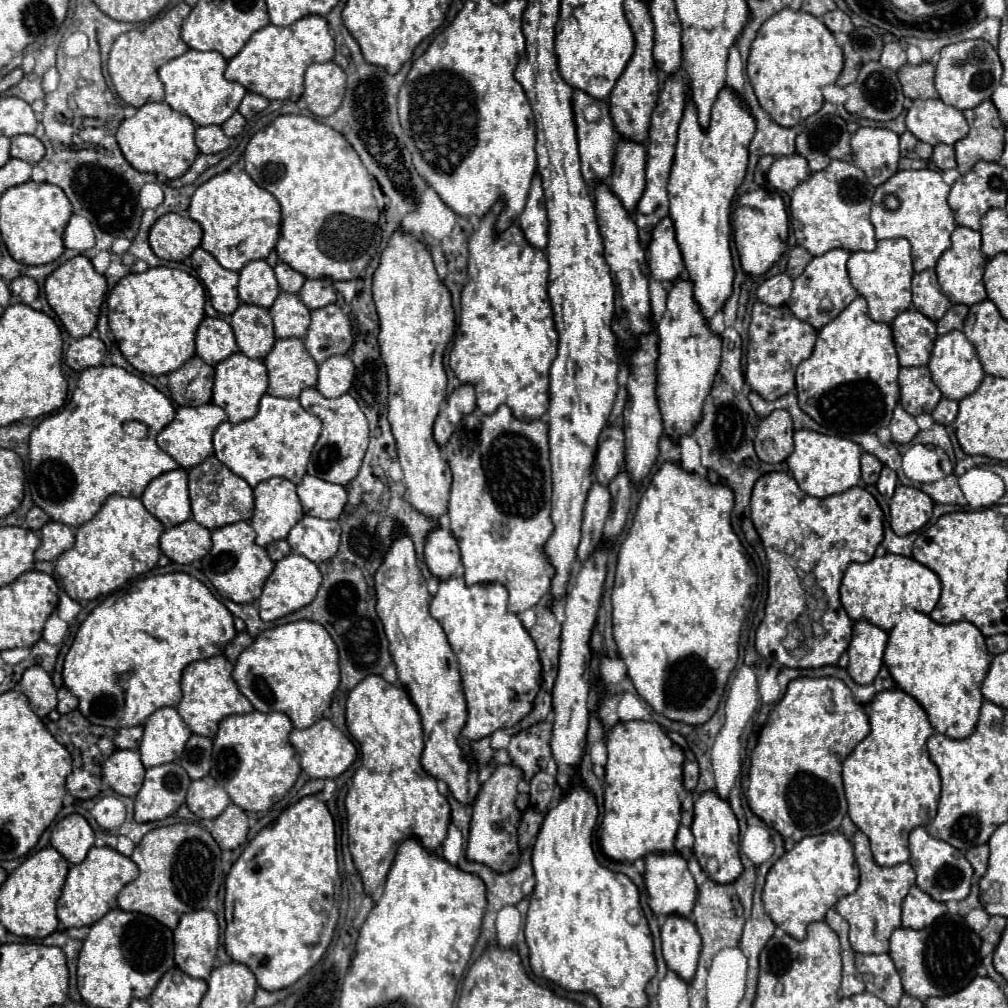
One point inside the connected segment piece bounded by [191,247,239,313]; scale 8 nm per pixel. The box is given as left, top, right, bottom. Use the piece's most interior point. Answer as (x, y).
(221, 283)

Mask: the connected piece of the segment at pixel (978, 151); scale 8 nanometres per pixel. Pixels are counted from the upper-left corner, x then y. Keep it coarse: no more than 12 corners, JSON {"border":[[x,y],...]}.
{"border":[[993,101],[963,111],[969,135],[955,143],[957,169],[999,161],[1005,125]]}

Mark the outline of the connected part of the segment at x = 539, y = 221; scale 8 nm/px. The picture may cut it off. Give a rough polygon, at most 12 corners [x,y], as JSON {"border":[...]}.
{"border":[[539,173],[517,217],[533,247],[547,245],[547,213]]}

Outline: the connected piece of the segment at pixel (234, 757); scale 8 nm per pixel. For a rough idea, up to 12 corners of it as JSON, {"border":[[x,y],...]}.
{"border":[[285,713],[231,715],[211,777],[245,811],[301,773]]}

